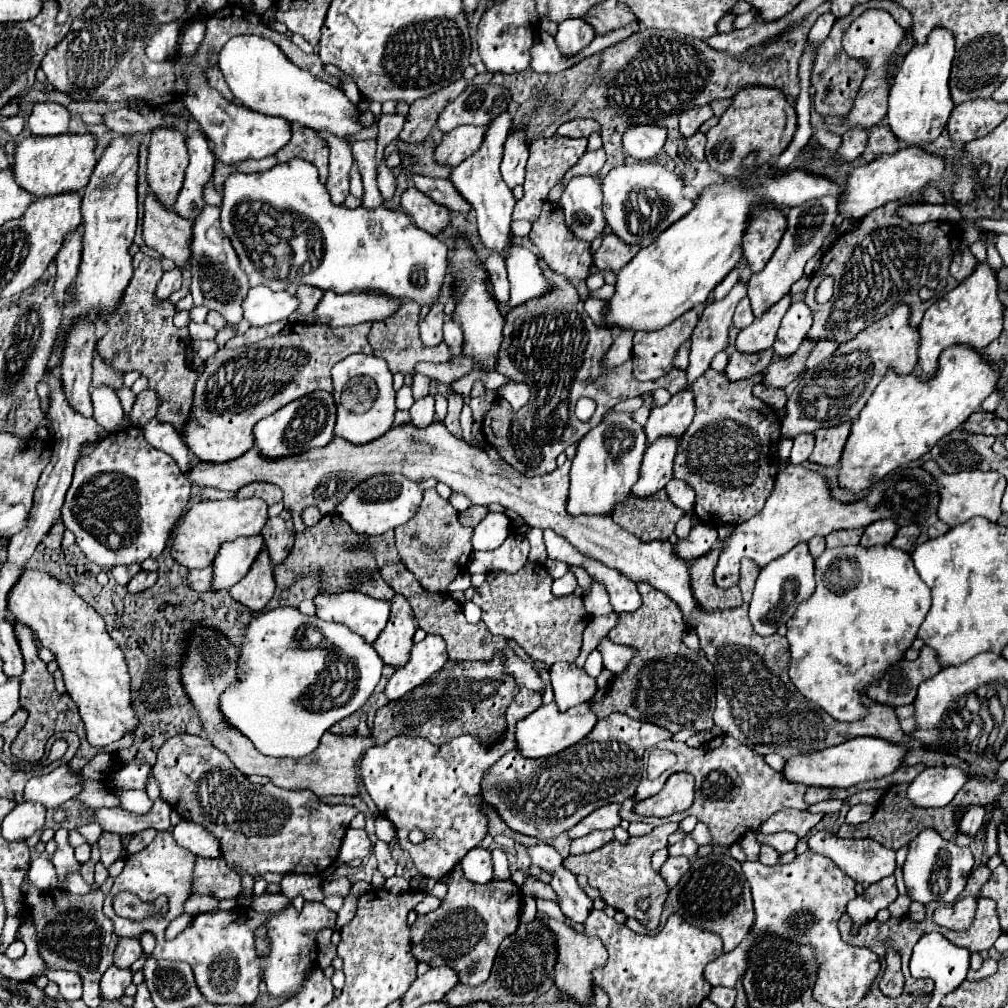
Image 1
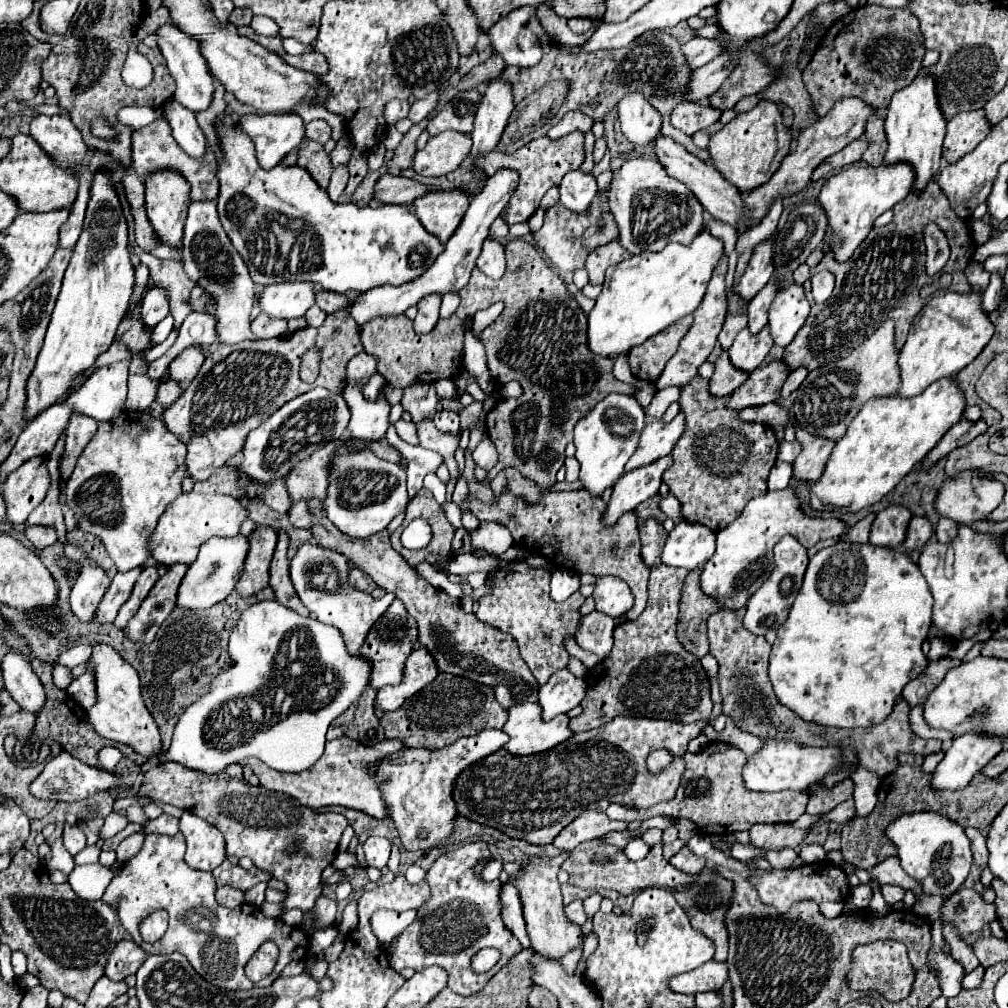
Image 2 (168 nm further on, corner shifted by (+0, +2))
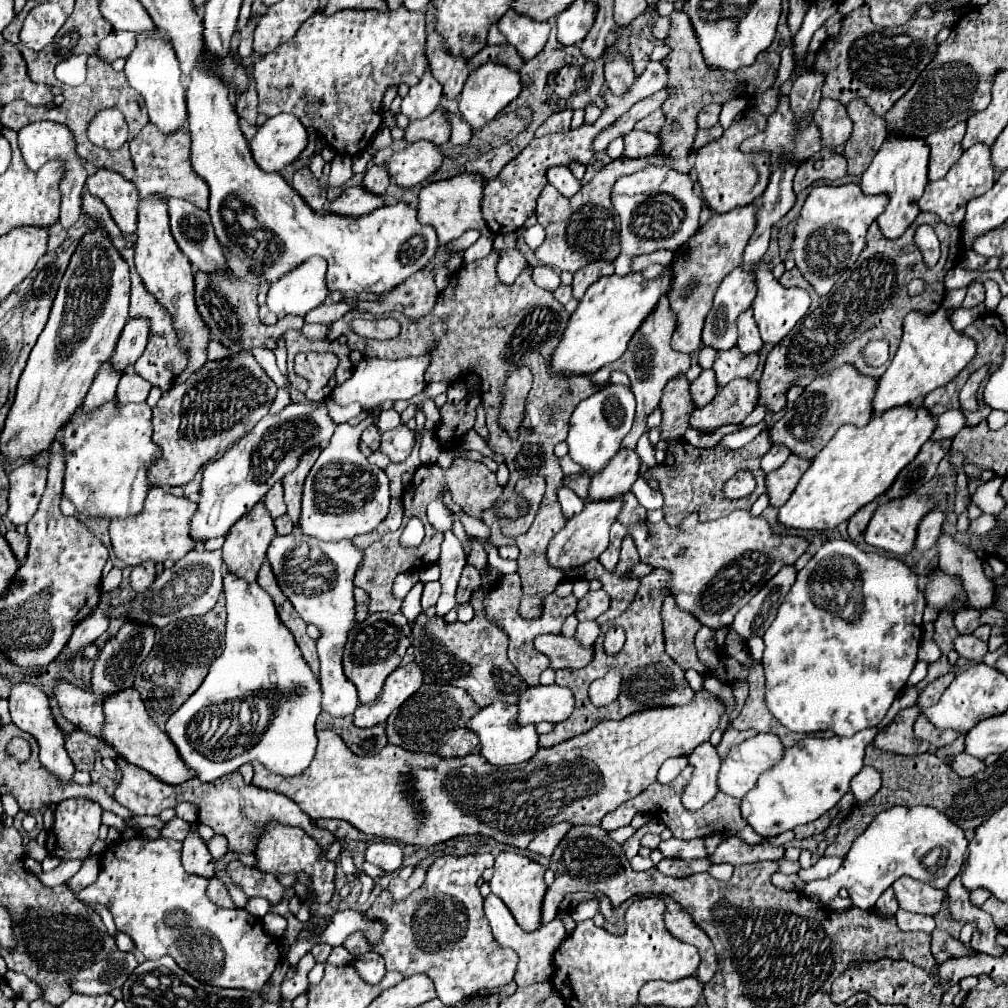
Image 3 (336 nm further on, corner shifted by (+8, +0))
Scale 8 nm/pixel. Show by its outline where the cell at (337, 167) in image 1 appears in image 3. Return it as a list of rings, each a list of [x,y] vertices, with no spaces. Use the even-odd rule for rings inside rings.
[[[341,157],[341,161],[333,161],[331,163],[331,173],[329,173],[329,185],[331,187],[339,187],[343,185],[347,179],[351,179],[353,171],[351,171],[351,159]]]

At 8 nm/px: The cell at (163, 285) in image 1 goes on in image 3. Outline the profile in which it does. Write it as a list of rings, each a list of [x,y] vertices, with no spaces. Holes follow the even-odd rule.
[[[139,319],[139,321],[127,321],[119,341],[117,341],[117,347],[115,347],[115,353],[111,357],[111,367],[117,369],[119,373],[127,373],[129,367],[135,365],[135,361],[143,355],[145,351],[145,345],[147,345],[147,321]]]

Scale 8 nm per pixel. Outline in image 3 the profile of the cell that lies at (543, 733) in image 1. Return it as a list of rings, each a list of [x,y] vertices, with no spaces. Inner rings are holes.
[[[493,701],[487,707],[481,707],[479,713],[475,713],[465,727],[479,737],[479,747],[481,747],[481,757],[487,759],[487,763],[503,767],[503,765],[519,765],[527,759],[531,759],[533,753],[537,753],[537,733],[533,725],[519,727],[515,725],[517,717],[517,705],[507,705],[501,701]]]

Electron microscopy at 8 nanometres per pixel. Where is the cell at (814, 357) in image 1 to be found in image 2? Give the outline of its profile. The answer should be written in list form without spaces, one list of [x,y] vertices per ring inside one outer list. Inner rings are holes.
[[[799,367],[799,369],[793,369],[791,371],[791,375],[787,377],[787,381],[785,381],[785,385],[783,385],[783,389],[781,389],[781,397],[787,397],[791,391],[795,391],[801,383],[803,383],[803,379],[807,377],[807,373],[809,373],[809,369],[805,367]]]

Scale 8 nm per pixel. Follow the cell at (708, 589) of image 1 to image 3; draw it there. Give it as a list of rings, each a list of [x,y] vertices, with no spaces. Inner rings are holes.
[[[667,597],[661,607],[661,619],[663,619],[663,635],[665,635],[665,649],[669,657],[681,667],[681,669],[695,669],[699,675],[707,673],[707,667],[697,659],[695,651],[695,635],[701,629],[699,621],[691,617],[689,613],[683,613],[681,609],[675,609],[673,597]]]

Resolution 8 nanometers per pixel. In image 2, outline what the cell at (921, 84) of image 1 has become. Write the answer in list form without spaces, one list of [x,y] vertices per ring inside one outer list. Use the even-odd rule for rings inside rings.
[[[937,51],[925,53],[921,71],[911,81],[911,85],[893,93],[891,103],[887,107],[887,115],[885,115],[885,133],[889,141],[885,163],[897,163],[897,161],[911,163],[915,167],[915,189],[923,189],[933,179],[941,161],[941,147],[943,147],[947,119],[943,111],[939,109],[939,97],[935,91],[935,75],[929,73],[929,69],[937,61],[939,61]]]

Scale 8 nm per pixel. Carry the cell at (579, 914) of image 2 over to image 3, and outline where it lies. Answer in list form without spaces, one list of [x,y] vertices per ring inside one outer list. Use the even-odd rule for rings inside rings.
[[[493,893],[485,899],[485,915],[487,915],[489,923],[491,923],[495,941],[499,945],[503,945],[503,947],[511,947],[519,955],[519,963],[517,963],[517,971],[515,971],[517,985],[531,985],[533,981],[549,981],[551,979],[551,957],[553,957],[555,949],[567,937],[567,931],[565,931],[563,923],[559,921],[559,917],[555,917],[551,923],[543,925],[535,933],[527,933],[517,925],[517,921],[511,917],[511,911]]]

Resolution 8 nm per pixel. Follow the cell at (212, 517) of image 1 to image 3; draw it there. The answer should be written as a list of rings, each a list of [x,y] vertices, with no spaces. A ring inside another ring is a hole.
[[[151,487],[143,505],[143,511],[127,517],[127,519],[113,519],[109,525],[109,537],[111,547],[115,555],[125,565],[139,565],[143,561],[157,561],[163,563],[165,559],[179,561],[183,555],[187,555],[197,545],[187,535],[191,513],[195,513],[195,503],[191,503],[185,497],[173,497],[163,487]]]

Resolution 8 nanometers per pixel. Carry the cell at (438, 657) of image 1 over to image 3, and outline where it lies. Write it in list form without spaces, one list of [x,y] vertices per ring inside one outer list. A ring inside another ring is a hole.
[[[401,665],[397,667],[385,681],[381,693],[375,701],[367,705],[359,705],[355,709],[355,727],[369,729],[379,723],[385,723],[387,717],[399,709],[423,683],[421,669],[417,665]]]

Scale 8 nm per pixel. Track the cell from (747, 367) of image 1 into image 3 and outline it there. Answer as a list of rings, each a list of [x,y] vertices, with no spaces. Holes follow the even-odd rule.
[[[711,369],[701,371],[701,375],[691,383],[689,391],[691,391],[691,399],[693,399],[693,405],[695,407],[707,405],[715,397],[715,393],[717,393],[715,375],[711,373]]]

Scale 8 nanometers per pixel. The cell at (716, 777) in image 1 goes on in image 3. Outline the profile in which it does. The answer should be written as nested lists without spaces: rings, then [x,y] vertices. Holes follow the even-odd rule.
[[[687,765],[671,783],[667,783],[667,785],[659,785],[659,783],[649,785],[649,787],[647,787],[643,793],[639,793],[637,797],[633,797],[633,799],[629,799],[627,803],[619,805],[619,809],[615,809],[613,813],[607,813],[607,815],[603,817],[603,823],[601,823],[603,829],[605,829],[605,831],[613,831],[613,829],[619,829],[619,827],[623,827],[623,825],[629,825],[637,813],[645,813],[661,819],[663,825],[665,825],[667,829],[671,829],[673,837],[677,837],[677,839],[687,839],[687,841],[689,841],[689,839],[695,839],[695,837],[711,835],[711,833],[715,833],[715,831],[739,831],[739,829],[743,829],[745,823],[743,823],[743,817],[741,817],[741,813],[739,813],[739,799],[733,799],[733,797],[729,797],[729,795],[725,795],[725,793],[717,793],[713,801],[709,801],[703,809],[699,809],[699,811],[695,811],[695,813],[691,813],[691,811],[687,811],[687,809],[683,807],[683,803],[681,803],[681,793],[683,793],[683,787],[685,787],[685,785],[689,783],[689,779],[691,779],[691,771],[693,771],[693,767]]]

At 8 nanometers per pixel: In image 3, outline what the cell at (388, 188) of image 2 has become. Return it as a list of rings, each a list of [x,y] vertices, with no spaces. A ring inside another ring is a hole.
[[[349,187],[337,199],[329,203],[329,213],[339,213],[345,217],[361,217],[383,205],[383,197],[371,197],[363,193],[363,187]]]

